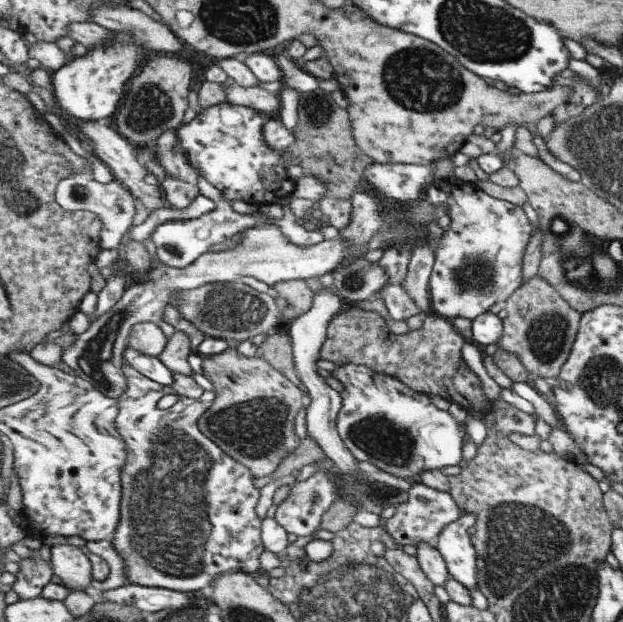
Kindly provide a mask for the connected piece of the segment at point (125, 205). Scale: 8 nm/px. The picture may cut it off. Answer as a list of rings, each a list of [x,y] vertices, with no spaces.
[[[87,159],[87,169],[77,171],[63,179],[57,186],[56,201],[66,211],[93,211],[100,216],[104,227],[101,233],[101,248],[103,250],[116,250],[120,243],[126,238],[127,231],[133,226],[133,217],[137,212],[137,199],[133,197],[130,190],[121,185],[116,179],[106,184],[100,184],[93,179],[93,168]]]

